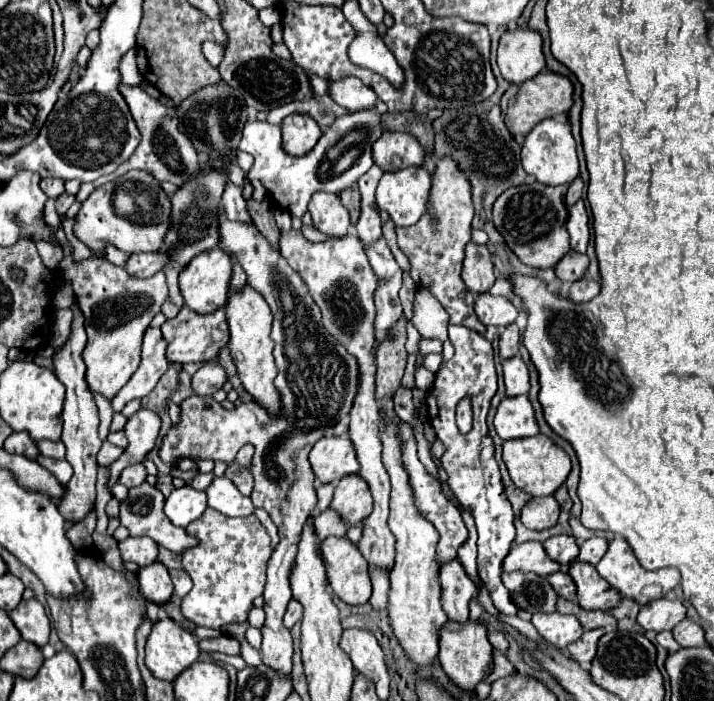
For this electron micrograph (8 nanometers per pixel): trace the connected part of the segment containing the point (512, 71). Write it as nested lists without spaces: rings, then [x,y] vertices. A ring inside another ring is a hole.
[[[533,29],[507,31],[497,49],[497,65],[507,83],[521,85],[545,69],[541,37]]]

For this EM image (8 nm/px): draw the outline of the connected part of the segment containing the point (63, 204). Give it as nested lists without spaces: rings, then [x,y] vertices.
[[[63,193],[63,195],[59,195],[59,197],[57,197],[55,208],[60,217],[65,216],[73,201],[75,201],[75,195],[69,195],[69,193]]]

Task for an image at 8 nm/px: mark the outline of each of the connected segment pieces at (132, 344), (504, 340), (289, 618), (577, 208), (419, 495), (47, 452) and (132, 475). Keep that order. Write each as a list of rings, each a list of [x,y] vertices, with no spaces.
[[[63,257],[59,267],[63,277],[73,283],[79,309],[85,317],[87,345],[83,351],[83,361],[87,365],[87,383],[93,393],[99,393],[111,401],[139,367],[143,333],[167,299],[165,273],[157,273],[149,279],[135,279],[125,269],[111,269],[111,285],[93,285],[93,259],[73,263],[71,257]]]
[[[515,323],[503,329],[503,333],[499,335],[499,355],[501,355],[501,359],[509,359],[509,357],[519,355],[519,339],[521,339],[521,333],[519,333]]]
[[[291,599],[291,601],[289,601],[289,605],[287,605],[287,611],[285,611],[285,619],[283,619],[285,627],[289,627],[289,629],[291,629],[291,627],[301,619],[301,615],[303,615],[303,607],[299,605],[299,601]]]
[[[577,201],[569,209],[567,231],[571,235],[571,249],[579,251],[579,253],[585,253],[591,233],[589,233],[589,215],[587,215],[587,209],[585,209],[583,201]]]
[[[399,421],[399,431],[401,431],[399,437],[403,439],[403,459],[405,459],[405,465],[407,465],[407,473],[409,473],[409,481],[411,481],[413,493],[415,493],[415,503],[419,505],[421,513],[441,533],[441,539],[439,539],[439,545],[437,545],[437,561],[439,561],[439,565],[443,565],[443,561],[451,561],[451,557],[457,557],[459,545],[463,545],[465,539],[467,539],[467,527],[465,527],[465,523],[461,519],[459,509],[441,495],[439,483],[425,471],[423,463],[417,459],[417,443],[415,443],[415,437],[413,437],[413,431],[409,429],[409,425]]]
[[[37,441],[37,447],[41,451],[43,457],[51,457],[51,459],[65,459],[65,445],[61,441]]]
[[[139,463],[139,465],[131,465],[131,467],[127,467],[123,473],[121,473],[121,483],[125,485],[125,487],[137,487],[137,485],[141,485],[143,481],[147,479],[147,469]]]

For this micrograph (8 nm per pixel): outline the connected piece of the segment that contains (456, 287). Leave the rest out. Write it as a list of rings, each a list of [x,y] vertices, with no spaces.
[[[447,157],[437,161],[437,171],[433,177],[431,191],[433,191],[431,193],[433,215],[439,219],[439,223],[433,225],[431,215],[425,213],[415,225],[397,229],[397,245],[411,263],[411,277],[417,283],[417,287],[431,289],[431,293],[441,301],[441,305],[449,313],[451,323],[467,325],[469,329],[485,333],[485,325],[477,321],[477,315],[473,311],[475,295],[467,291],[461,279],[465,245],[471,241],[471,219],[473,219],[471,185],[465,173],[461,173],[457,165]]]

